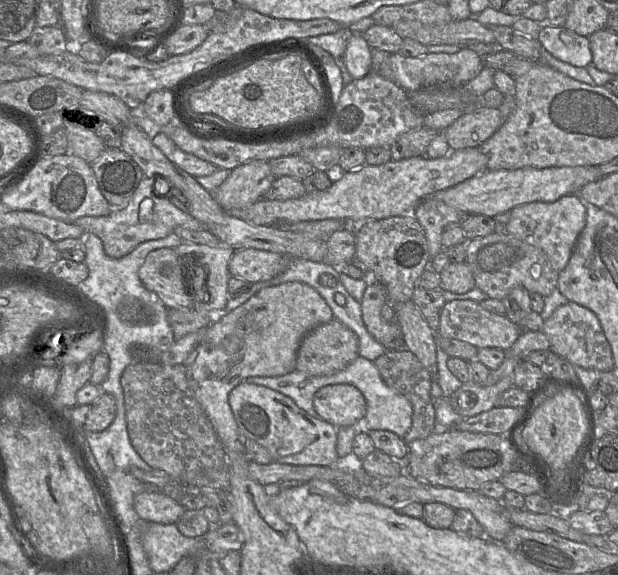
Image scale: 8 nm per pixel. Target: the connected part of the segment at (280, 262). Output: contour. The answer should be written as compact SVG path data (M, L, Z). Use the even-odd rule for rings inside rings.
M254 248L238 249L229 261L228 269L234 277L257 283L271 280L284 272L289 265L289 258Z

